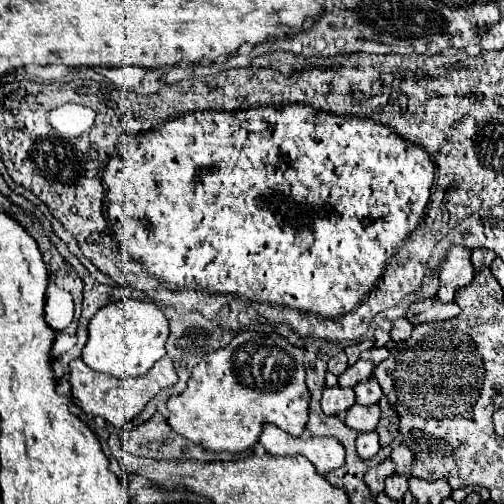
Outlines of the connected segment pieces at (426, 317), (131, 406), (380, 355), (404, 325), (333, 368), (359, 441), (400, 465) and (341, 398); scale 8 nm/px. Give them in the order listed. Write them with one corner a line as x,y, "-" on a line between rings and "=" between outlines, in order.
428,298
428,300
418,300
414,302
408,312
406,318
418,326
424,322
438,322
438,320
450,320
456,318
460,314
460,306
456,302
452,304
442,304
438,298
=
164,356
162,360
158,360
150,372
146,376
140,378
130,378
130,380
120,380
114,376
106,376
106,374
98,374
92,372
86,364
82,364
82,360
72,360
70,362
70,372
68,372
68,380
72,384
72,396
78,400
82,412
86,416
100,416
104,418
108,424
122,428
126,422
130,422
132,418
136,418
144,406
162,390
162,388
170,388
176,384
178,376
176,370
172,366
172,360
168,360
168,356
=
370,348
370,350
366,350
366,352
360,354
362,360
370,360
372,364
378,364
378,362
386,360
386,356
388,356
386,348
=
400,318
400,320
394,320
394,328
390,330
390,338
394,342
402,342
406,340
410,334
412,334
412,324
406,320
406,318
=
338,352
338,354
328,362
328,372
336,374
336,376
340,376
346,368
348,368
348,364
346,364
346,354
344,354
344,352
=
376,432
358,434
358,438
356,438
356,452
358,452
358,456
362,460
370,460
378,450
380,450
380,444
378,444
378,434
=
404,444
396,446
396,448
392,450
390,458
392,458
392,462
396,464
396,474
406,474
406,476
410,474
410,468
412,468
412,460
414,460
414,456
412,456
412,452
410,452
408,448
404,448
=
324,388
324,396
322,396
322,412
326,416
338,416
342,418
346,414
346,410
356,402
354,390
352,388

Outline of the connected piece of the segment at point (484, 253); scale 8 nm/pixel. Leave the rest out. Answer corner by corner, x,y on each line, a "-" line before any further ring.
474,250
474,252
472,252
474,272
480,272
480,268
490,266
492,260
494,260
494,252
488,252
488,250

